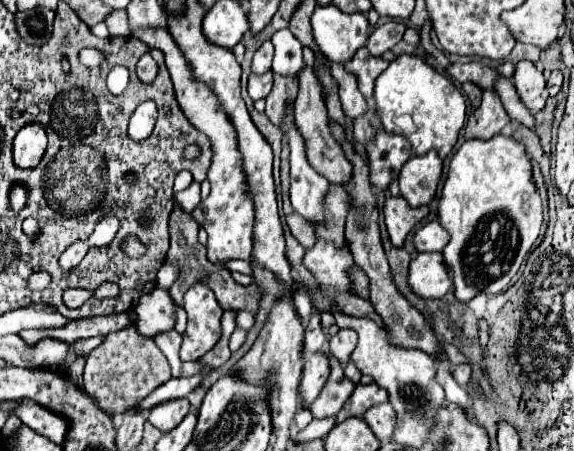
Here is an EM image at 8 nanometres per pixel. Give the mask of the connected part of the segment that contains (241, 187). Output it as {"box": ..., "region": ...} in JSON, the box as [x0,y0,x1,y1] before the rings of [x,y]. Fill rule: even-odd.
{"box":[134,29,254,263],"region":[[[144,29],[134,33],[134,37],[140,37],[140,41],[148,43],[150,47],[160,47],[166,55],[166,67],[172,75],[176,99],[188,115],[190,123],[196,125],[198,131],[208,135],[212,143],[212,163],[208,169],[208,181],[212,185],[210,195],[198,205],[192,213],[198,225],[202,225],[208,233],[208,259],[212,263],[220,263],[226,259],[250,259],[252,253],[252,225],[254,225],[254,207],[252,201],[246,199],[246,178],[240,175],[240,153],[236,151],[236,133],[232,131],[232,123],[228,123],[228,117],[224,111],[220,111],[220,103],[216,103],[216,95],[212,91],[204,91],[192,75],[188,75],[188,63],[184,63],[184,55],[180,55],[180,49],[172,41],[170,33],[164,29]],[[238,251],[238,255],[234,255]]]}

